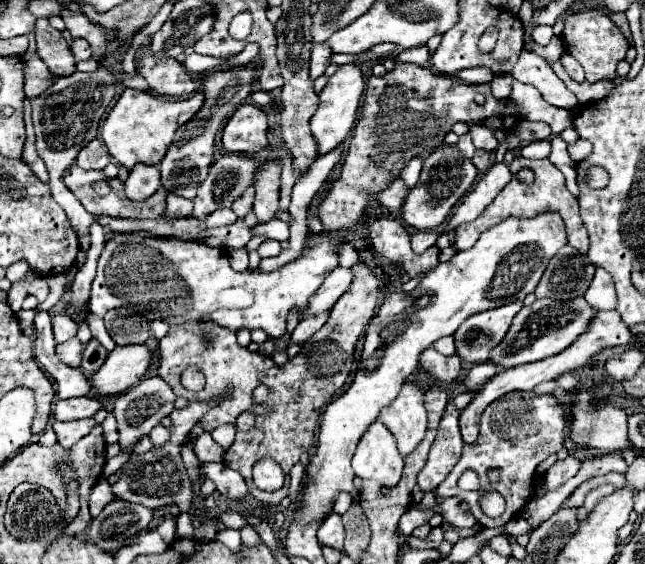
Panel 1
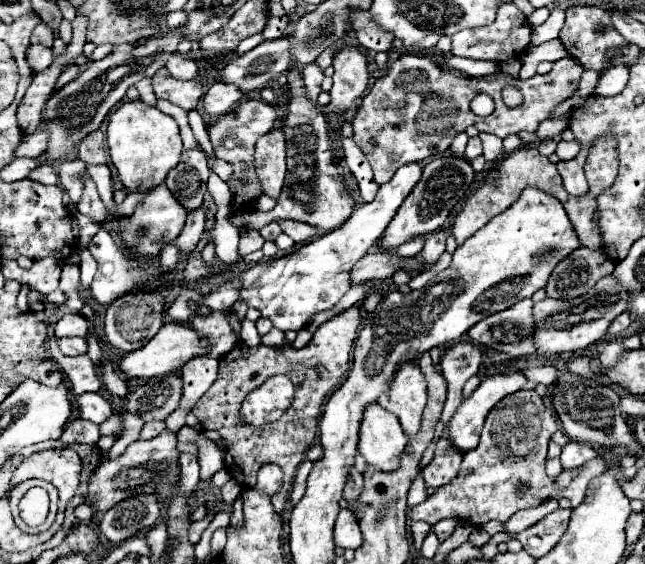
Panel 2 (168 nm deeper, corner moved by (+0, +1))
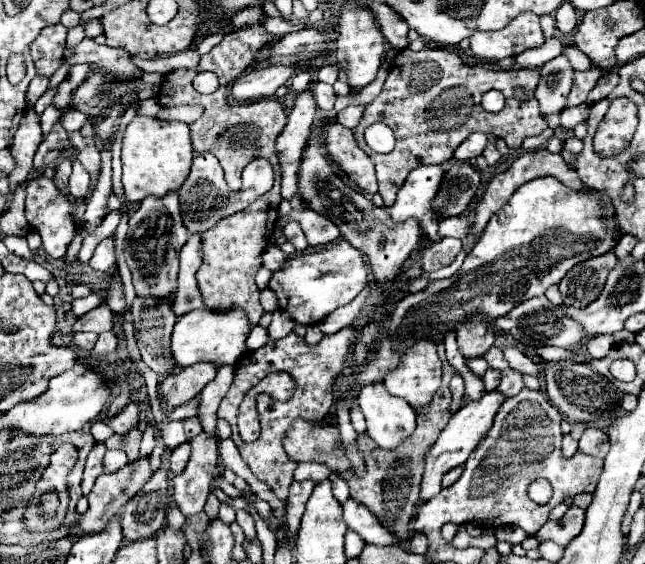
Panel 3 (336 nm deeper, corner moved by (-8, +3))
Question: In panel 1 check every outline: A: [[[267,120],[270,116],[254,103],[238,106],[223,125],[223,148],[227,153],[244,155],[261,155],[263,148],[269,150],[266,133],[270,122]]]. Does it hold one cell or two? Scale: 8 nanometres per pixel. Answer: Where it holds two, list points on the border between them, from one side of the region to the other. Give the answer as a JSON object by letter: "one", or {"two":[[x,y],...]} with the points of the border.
{"A":"one"}

